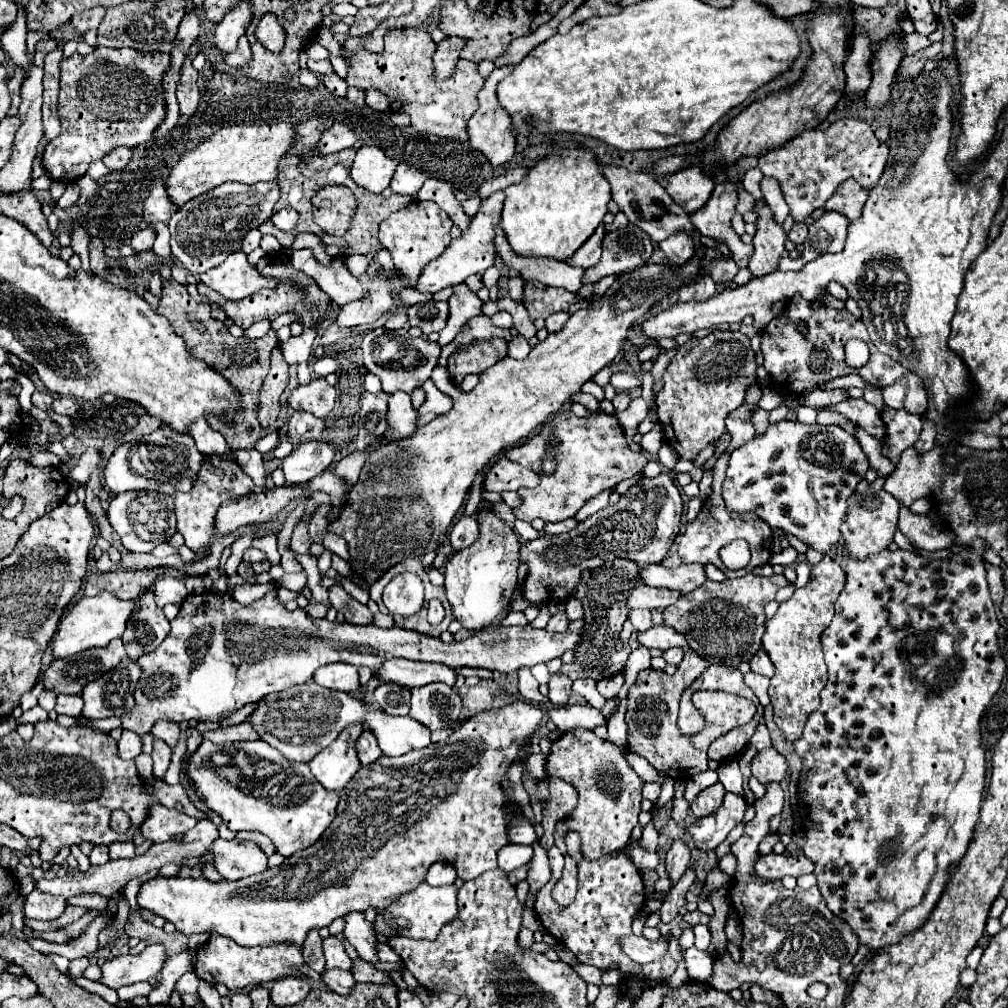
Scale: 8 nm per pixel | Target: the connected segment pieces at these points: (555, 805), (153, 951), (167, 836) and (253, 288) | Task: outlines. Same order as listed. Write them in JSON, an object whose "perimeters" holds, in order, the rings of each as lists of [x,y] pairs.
{"perimeters":[[[[546,777],[550,797],[542,809],[542,827],[546,829],[540,840],[540,845],[547,850],[554,845],[554,825],[568,817],[572,807],[576,807],[576,789],[558,777]]],[[[148,945],[138,955],[118,955],[102,965],[100,983],[118,989],[122,985],[132,985],[138,981],[148,981],[158,975],[166,961],[164,945]]],[[[156,803],[148,811],[148,817],[144,819],[144,825],[140,827],[140,831],[148,841],[160,843],[160,841],[170,841],[174,835],[184,835],[196,823],[197,820],[194,817],[188,817],[176,809],[168,809]]],[[[236,251],[226,257],[224,263],[210,269],[208,273],[202,273],[198,277],[202,283],[212,287],[216,293],[220,293],[224,299],[244,299],[260,289],[274,289],[276,281],[270,277],[264,277],[252,267],[242,251]]]]}

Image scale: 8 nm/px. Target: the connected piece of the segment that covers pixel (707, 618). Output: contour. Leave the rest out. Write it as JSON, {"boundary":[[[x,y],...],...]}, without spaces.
{"boundary":[[[754,573],[740,579],[724,579],[722,583],[704,581],[700,589],[682,595],[674,605],[664,609],[664,625],[672,625],[682,633],[688,645],[710,665],[736,665],[752,659],[752,655],[762,647],[762,635],[766,629],[764,607],[774,599],[776,591],[786,585],[788,579],[784,575],[760,577]]]}

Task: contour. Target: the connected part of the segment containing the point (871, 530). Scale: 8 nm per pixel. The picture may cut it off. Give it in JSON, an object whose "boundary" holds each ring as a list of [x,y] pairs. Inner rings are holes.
{"boundary":[[[872,487],[866,491],[854,491],[852,499],[848,499],[848,515],[842,523],[842,537],[846,541],[846,549],[854,559],[866,559],[872,553],[886,549],[894,531],[898,529],[898,509],[900,503],[888,491],[874,491]]]}

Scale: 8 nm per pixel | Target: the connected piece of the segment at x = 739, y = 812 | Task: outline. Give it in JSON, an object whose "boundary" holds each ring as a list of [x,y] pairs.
{"boundary":[[[728,793],[718,811],[714,811],[708,817],[700,817],[686,827],[692,847],[706,853],[714,851],[728,837],[728,833],[742,821],[746,811],[744,807],[746,803],[738,795]]]}

